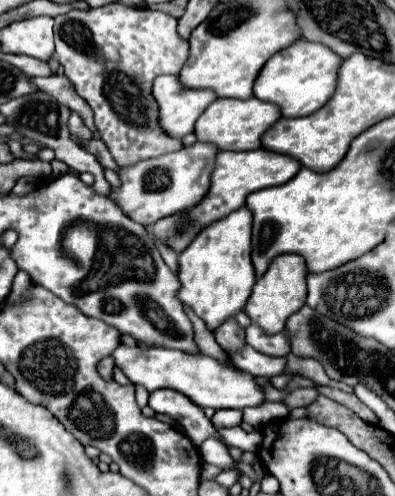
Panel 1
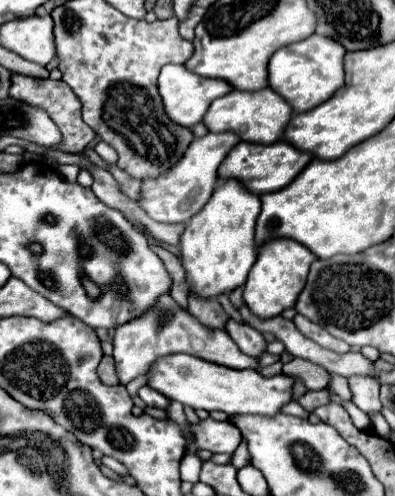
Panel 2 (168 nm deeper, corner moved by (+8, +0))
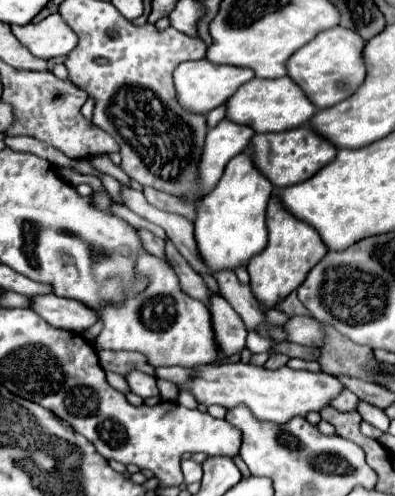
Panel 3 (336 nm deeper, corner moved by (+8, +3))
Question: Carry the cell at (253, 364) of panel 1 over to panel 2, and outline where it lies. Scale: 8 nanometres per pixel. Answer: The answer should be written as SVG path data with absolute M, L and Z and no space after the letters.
M162 294L136 320L130 320L118 326L112 344L114 344L112 356L116 360L116 372L118 372L120 384L128 384L136 376L146 374L158 358L178 354L178 352L184 352L184 354L190 354L190 356L196 356L196 358L202 358L202 360L208 360L220 366L228 366L228 368L240 368L240 370L256 368L256 358L244 356L240 348L234 344L234 340L230 340L226 330L208 328L200 324L190 312L180 308L170 294Z

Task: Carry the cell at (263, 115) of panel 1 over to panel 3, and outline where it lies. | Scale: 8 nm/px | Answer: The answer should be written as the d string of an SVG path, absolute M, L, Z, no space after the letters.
M290 77L252 79L244 83L224 103L224 107L226 107L226 119L240 125L248 125L254 129L254 133L278 133L278 131L296 129L316 113L316 107L308 101L308 97Z

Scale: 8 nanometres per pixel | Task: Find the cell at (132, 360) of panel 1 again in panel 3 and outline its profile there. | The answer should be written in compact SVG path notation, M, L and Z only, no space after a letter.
M224 363L224 365L198 365L190 367L192 377L180 385L182 389L190 391L198 403L222 405L226 409L234 409L236 405L248 405L252 415L258 421L272 421L272 423L286 423L292 417L304 417L310 411L320 411L334 399L342 383L328 375L328 373L310 373L310 371L296 371L290 367L280 367L270 371L266 367L258 367L252 363Z

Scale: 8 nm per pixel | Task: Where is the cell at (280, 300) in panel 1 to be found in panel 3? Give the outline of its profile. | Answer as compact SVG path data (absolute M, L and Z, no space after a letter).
M272 197L268 203L266 227L268 227L268 245L260 255L248 261L248 273L254 297L266 309L274 309L280 301L284 301L288 293L296 291L304 283L306 273L326 255L328 249L322 243L320 235L304 221L298 221L296 217L286 213L286 209L280 207L280 201L276 201L276 197Z

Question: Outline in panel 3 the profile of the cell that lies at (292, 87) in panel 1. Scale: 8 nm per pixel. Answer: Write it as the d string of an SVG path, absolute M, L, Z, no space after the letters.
M332 27L332 29L320 31L310 43L306 43L286 61L288 77L292 77L292 81L302 87L306 97L318 109L336 105L342 99L350 97L364 81L364 63L362 63L364 45L366 41L350 29Z

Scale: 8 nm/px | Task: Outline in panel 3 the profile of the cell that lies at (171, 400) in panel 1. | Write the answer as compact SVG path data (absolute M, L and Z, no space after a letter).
M130 371L126 375L126 381L132 389L132 393L140 395L142 399L146 397L156 397L158 395L158 387L156 387L156 379L152 375L144 375L140 371Z

